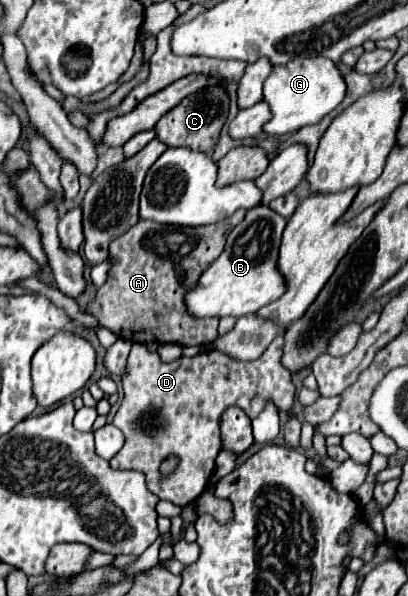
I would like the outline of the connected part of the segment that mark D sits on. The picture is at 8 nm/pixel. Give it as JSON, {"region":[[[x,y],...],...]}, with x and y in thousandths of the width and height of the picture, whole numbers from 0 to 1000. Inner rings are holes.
{"region":[[[681,564],[642,594],[642,601],[623,607],[578,607],[529,587],[505,587],[480,601],[441,597],[422,607],[397,607],[392,597],[382,591],[363,591],[353,577],[324,577],[324,587],[314,597],[314,628],[299,638],[304,671],[275,708],[304,725],[309,745],[304,745],[304,755],[294,755],[294,762],[284,762],[284,768],[270,772],[270,782],[279,789],[348,792],[358,799],[363,822],[382,829],[392,839],[412,839],[431,849],[456,849],[461,842],[480,839],[500,826],[500,819],[510,815],[525,795],[529,765],[539,758],[539,698],[549,695],[554,685],[583,681],[603,691],[608,701],[627,701],[642,691],[657,668],[667,668],[681,688],[711,688],[721,681],[725,651],[711,638],[706,621],[686,607],[691,581],[696,581],[696,564]],[[412,765],[431,765],[436,782],[417,795],[397,795],[392,779]]]}

